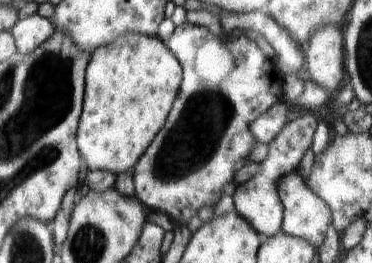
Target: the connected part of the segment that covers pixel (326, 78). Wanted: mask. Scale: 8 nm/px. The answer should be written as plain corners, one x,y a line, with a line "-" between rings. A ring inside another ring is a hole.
324,26
324,30
316,30
305,50
305,60
308,79
334,97
344,72
340,28

